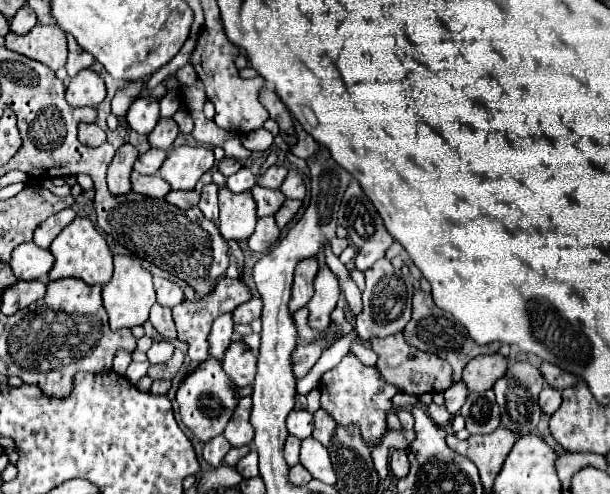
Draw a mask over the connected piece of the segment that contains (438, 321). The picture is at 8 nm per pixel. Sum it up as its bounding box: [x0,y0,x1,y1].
[405,291,499,383]

